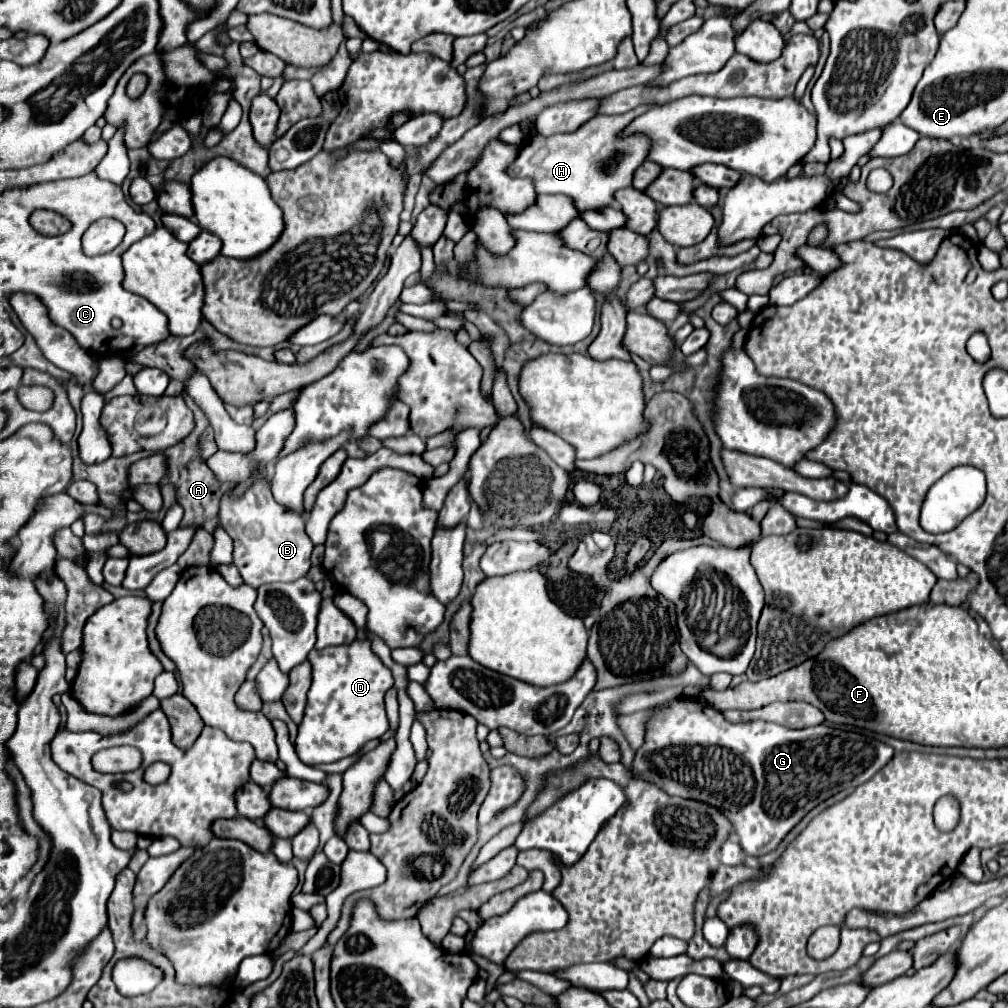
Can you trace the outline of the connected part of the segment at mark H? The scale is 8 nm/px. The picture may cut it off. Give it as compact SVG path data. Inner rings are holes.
M642 106L640 110L618 116L600 114L570 134L536 136L532 138L534 144L524 146L518 158L508 166L508 176L530 178L538 194L564 194L572 198L578 210L610 206L612 194L620 188L628 188L634 170L648 158L648 142L644 142L644 138L618 138L618 132L636 118L636 114L648 108L652 106Z

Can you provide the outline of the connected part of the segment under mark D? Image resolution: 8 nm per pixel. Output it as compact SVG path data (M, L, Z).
M358 640L352 646L312 650L308 662L312 664L312 684L296 738L296 752L304 764L318 766L352 756L368 740L380 738L388 730L384 694L394 686L394 678L372 652L368 640Z

